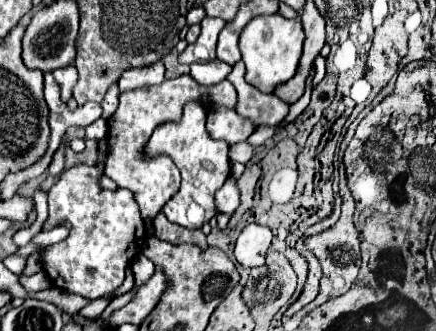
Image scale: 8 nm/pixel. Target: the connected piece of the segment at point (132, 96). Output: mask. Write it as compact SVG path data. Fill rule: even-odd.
M189 74L173 78L173 80L163 80L163 84L153 86L153 88L139 88L131 90L119 96L119 108L117 112L109 118L109 154L105 162L105 174L119 186L127 188L135 194L135 200L139 204L143 220L153 220L153 216L159 214L163 204L177 192L181 176L173 160L167 156L159 156L153 160L145 160L141 156L141 148L145 146L147 138L153 134L153 128L165 122L181 120L183 106L189 102L201 102L203 106L225 106L235 110L237 106L237 90L229 80L221 80L215 86L201 86L197 84Z

